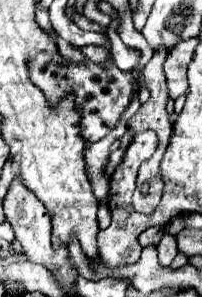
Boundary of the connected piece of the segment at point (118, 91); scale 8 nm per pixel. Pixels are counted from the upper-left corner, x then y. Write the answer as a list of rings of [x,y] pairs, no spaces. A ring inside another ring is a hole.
[[[38,53],[36,59],[30,63],[30,77],[34,85],[38,85],[54,105],[62,99],[62,95],[66,95],[68,91],[74,91],[76,105],[82,105],[82,121],[80,121],[82,139],[90,143],[100,141],[104,135],[108,135],[114,129],[126,105],[130,103],[130,97],[134,91],[134,75],[130,71],[122,73],[114,63],[100,67],[88,61],[88,65],[66,63],[64,67],[58,67],[50,63],[50,57],[46,53]]]

